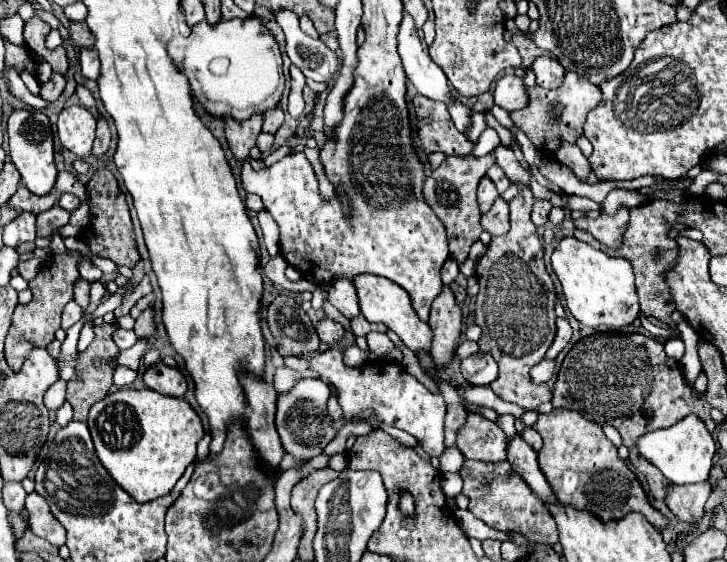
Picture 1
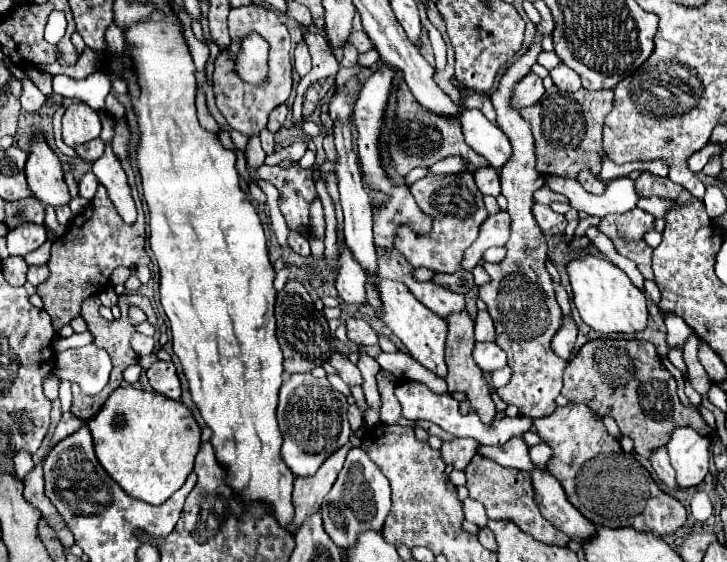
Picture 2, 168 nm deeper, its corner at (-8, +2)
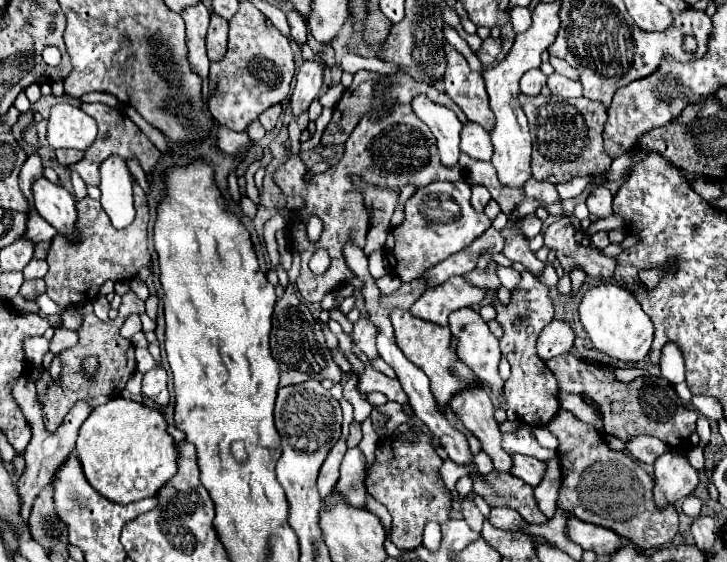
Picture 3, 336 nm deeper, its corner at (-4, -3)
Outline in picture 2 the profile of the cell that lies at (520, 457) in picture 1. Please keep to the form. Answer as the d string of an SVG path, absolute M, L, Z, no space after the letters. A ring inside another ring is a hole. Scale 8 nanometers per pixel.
M533 470L533 488L541 514L567 536L587 542L597 534L597 526L589 522L565 496L561 484L549 474L549 470Z

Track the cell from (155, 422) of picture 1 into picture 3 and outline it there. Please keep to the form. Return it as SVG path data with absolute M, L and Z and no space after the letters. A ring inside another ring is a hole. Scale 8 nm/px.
M115 397L109 403L93 409L81 425L77 437L77 455L87 481L113 503L133 503L157 495L161 487L165 487L177 473L177 443L167 433L167 427L167 419L159 409L125 397Z

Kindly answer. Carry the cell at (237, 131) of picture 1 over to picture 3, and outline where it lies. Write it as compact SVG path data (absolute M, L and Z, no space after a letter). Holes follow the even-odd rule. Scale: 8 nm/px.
M249 1L239 3L239 11L229 21L227 55L211 63L209 71L207 103L213 119L233 131L247 131L265 109L289 95L293 71L293 51L287 37Z

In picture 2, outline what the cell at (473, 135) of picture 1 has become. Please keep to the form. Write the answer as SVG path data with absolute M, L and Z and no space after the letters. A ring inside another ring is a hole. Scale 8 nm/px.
M463 110L459 122L465 134L465 142L477 154L487 158L493 168L501 168L505 158L509 158L509 140L497 128L497 124L489 122L481 110Z

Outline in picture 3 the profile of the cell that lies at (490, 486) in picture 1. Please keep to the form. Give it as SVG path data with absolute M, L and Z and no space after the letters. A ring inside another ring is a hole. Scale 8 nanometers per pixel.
M493 469L487 475L473 475L471 479L473 479L473 493L481 495L491 509L493 507L515 509L527 523L533 525L543 525L549 521L537 507L533 487L525 485L511 473L501 473Z

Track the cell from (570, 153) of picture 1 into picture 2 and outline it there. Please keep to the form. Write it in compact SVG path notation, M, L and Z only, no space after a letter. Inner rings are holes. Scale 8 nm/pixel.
M579 172L579 176L577 176L577 180L579 180L579 184L587 190L587 192L591 192L591 194L603 194L605 192L605 184L601 182L601 178L599 176L593 176L591 172Z

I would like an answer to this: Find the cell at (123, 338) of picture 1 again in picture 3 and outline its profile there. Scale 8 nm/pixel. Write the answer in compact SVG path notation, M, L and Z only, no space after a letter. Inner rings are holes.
M137 349L137 369L141 371L141 373L145 373L145 371L151 371L151 369L155 369L157 367L157 363L155 363L155 359L151 357L151 353L149 353L149 349Z

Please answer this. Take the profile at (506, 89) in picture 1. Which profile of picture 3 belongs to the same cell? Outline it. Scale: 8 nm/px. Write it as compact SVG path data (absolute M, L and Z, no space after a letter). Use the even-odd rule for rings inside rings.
M531 69L521 77L521 93L525 95L539 95L541 87L547 83L547 77L541 73L541 69Z

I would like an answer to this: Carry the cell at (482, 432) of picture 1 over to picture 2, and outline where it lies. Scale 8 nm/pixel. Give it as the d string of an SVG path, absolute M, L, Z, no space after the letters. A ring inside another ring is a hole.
M521 438L509 440L509 444L503 444L503 446L481 446L479 454L489 456L491 460L499 462L501 466L509 466L509 468L517 468L517 470L525 470L525 472L533 470L533 462L529 458L529 448Z

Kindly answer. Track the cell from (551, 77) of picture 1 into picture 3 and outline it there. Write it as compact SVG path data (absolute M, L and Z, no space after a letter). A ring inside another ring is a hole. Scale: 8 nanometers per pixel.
M553 73L549 77L547 85L549 85L549 89L551 89L553 95L561 95L565 99L569 99L569 97L581 97L581 83L573 81L573 79L567 79L563 75Z

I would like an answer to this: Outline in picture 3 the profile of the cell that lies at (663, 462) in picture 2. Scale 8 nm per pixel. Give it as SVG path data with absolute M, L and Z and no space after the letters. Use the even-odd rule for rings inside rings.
M635 437L627 443L627 451L641 463L647 463L647 465L653 465L657 461L657 457L661 453L667 451L667 445L655 437Z

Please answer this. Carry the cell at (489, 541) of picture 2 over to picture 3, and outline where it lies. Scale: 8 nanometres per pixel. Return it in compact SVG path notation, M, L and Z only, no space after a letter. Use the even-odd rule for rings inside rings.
M463 499L463 517L465 517L467 525L469 525L473 531L481 531L485 517L479 513L479 509L477 509L477 507L473 505L473 501L469 501L469 499Z

